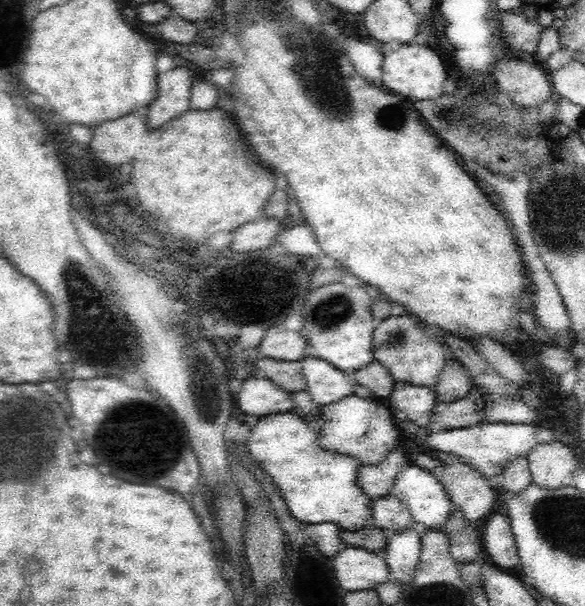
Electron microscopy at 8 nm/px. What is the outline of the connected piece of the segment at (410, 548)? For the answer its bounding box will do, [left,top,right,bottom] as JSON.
[388,523,428,585]

